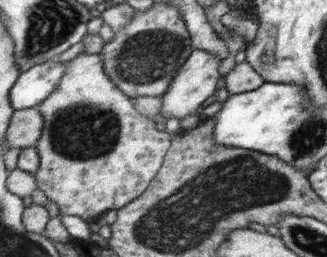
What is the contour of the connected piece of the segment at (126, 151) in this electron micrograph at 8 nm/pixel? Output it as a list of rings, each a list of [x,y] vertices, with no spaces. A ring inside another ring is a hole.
[[[81,51],[72,60],[67,62],[67,68],[65,68],[65,74],[61,77],[61,82],[55,90],[43,103],[38,106],[41,109],[45,117],[45,127],[43,135],[39,142],[36,144],[38,153],[40,156],[40,167],[37,172],[34,173],[37,181],[37,189],[41,191],[45,198],[53,201],[58,207],[59,215],[77,215],[81,219],[100,217],[103,213],[108,210],[119,210],[121,207],[126,206],[132,199],[140,197],[147,188],[151,185],[153,179],[155,179],[155,171],[159,169],[161,165],[161,159],[163,155],[166,155],[168,148],[171,146],[171,138],[167,132],[155,131],[155,125],[153,121],[147,121],[145,117],[141,117],[141,114],[137,110],[133,109],[133,103],[129,101],[129,96],[125,97],[124,92],[120,90],[108,78],[107,72],[105,71],[105,61],[101,53],[89,54],[85,51]]]

